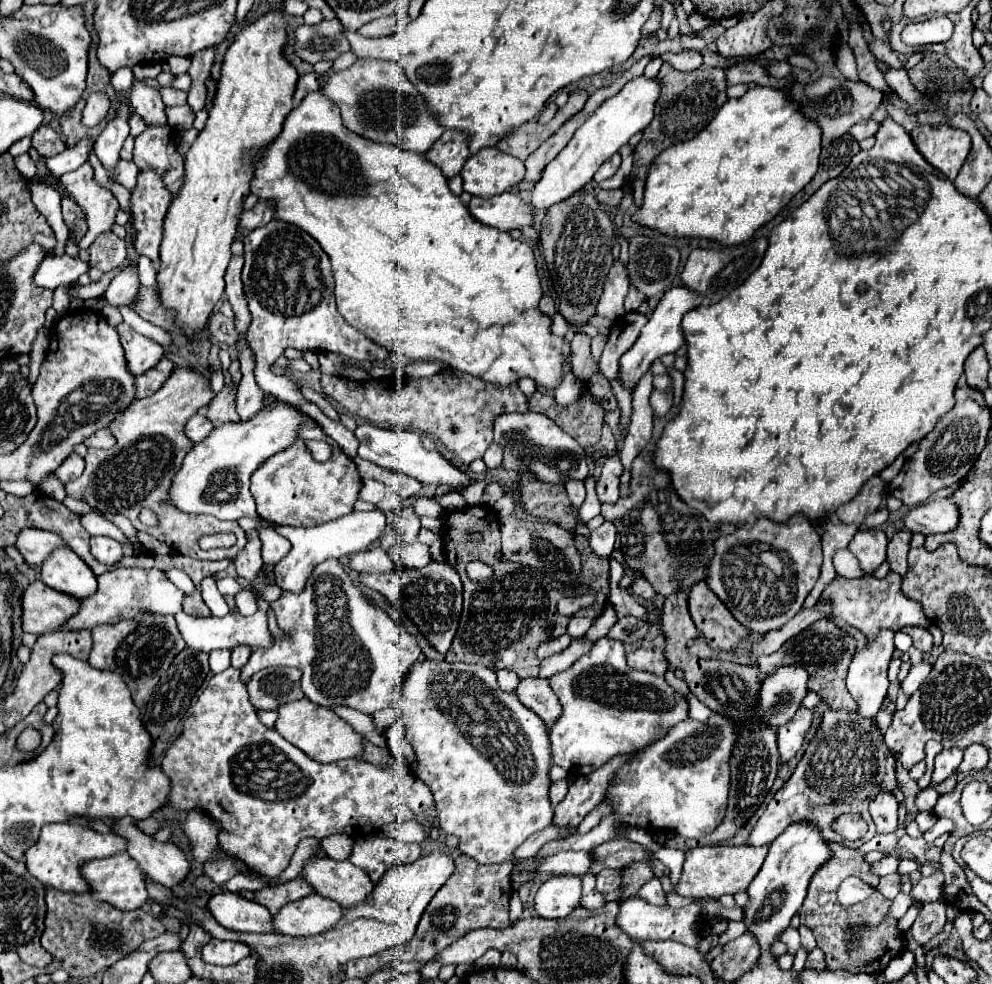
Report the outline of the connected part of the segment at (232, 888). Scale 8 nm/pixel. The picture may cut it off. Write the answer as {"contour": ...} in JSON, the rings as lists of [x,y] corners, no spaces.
{"contour":[[[237,874],[226,884],[221,884],[221,888],[230,892],[239,893],[242,890],[260,890],[267,883],[260,877],[254,877],[249,874]]]}

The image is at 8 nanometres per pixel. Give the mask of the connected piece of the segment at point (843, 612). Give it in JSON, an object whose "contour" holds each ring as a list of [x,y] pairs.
{"contour":[[[890,572],[886,578],[878,580],[874,576],[864,576],[864,578],[844,578],[838,576],[826,586],[826,590],[822,592],[820,600],[828,600],[828,604],[832,604],[832,612],[830,616],[842,618],[846,620],[850,626],[858,628],[868,642],[872,642],[876,638],[876,632],[888,628],[888,630],[900,630],[904,626],[922,626],[928,628],[930,620],[924,616],[920,602],[906,598],[902,592],[902,578],[896,576],[894,572]]]}

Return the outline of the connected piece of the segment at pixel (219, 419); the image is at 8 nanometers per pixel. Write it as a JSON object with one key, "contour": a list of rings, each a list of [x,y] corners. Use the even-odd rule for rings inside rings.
{"contour":[[[232,360],[228,372],[232,376],[232,382],[224,384],[224,388],[210,402],[208,420],[214,426],[222,426],[228,420],[234,420],[234,422],[238,420],[238,412],[236,412],[236,386],[238,386],[238,380],[240,380],[240,364],[238,364],[238,360]]]}

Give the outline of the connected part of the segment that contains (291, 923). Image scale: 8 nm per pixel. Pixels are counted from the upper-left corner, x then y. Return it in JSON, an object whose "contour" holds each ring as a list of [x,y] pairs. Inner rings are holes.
{"contour":[[[310,894],[302,900],[294,900],[286,904],[272,920],[274,930],[288,936],[316,936],[318,932],[326,932],[344,916],[344,908],[340,908],[334,900],[328,900],[320,894]]]}

